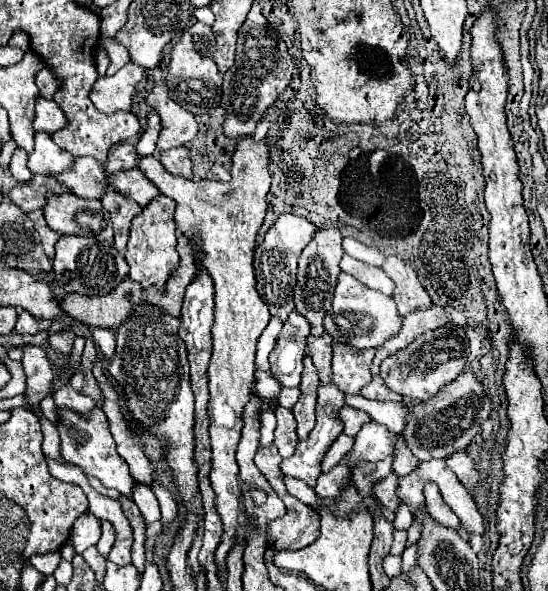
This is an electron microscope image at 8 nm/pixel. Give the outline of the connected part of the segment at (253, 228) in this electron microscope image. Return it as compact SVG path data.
M252 136L238 140L232 154L232 180L210 182L210 180L184 180L166 172L156 156L142 156L138 160L140 172L160 190L160 194L176 202L176 224L180 232L194 240L202 250L200 262L214 280L214 326L212 326L212 356L208 364L208 386L210 386L210 444L212 444L212 470L210 482L216 492L216 510L226 522L224 536L218 546L218 558L226 558L228 550L236 542L236 530L240 520L240 486L238 486L238 464L236 446L242 430L242 410L250 400L250 384L254 382L254 356L256 342L262 330L270 322L268 306L262 302L252 268L252 252L256 246L256 234L264 222L266 194L270 188L268 172L270 156L266 140L256 142Z

